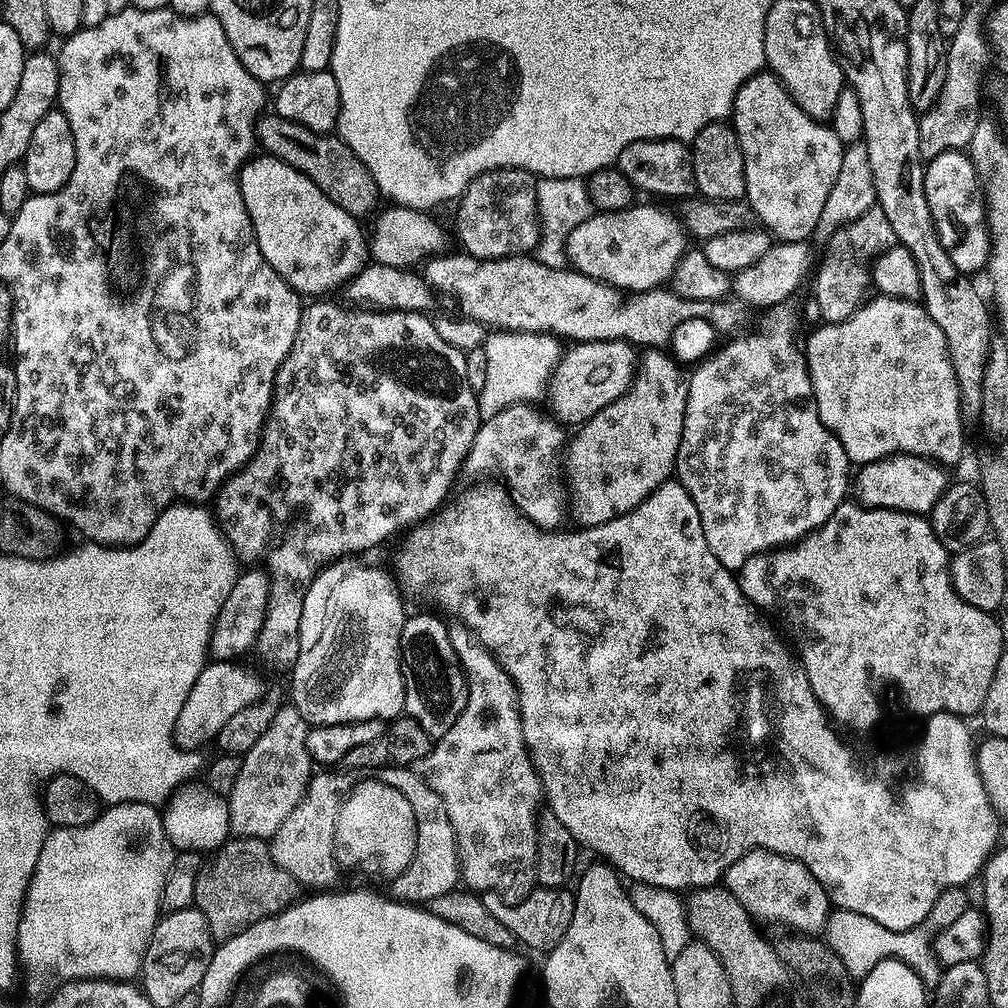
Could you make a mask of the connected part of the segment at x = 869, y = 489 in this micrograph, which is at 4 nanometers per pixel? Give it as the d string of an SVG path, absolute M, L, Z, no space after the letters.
M898 452L894 456L883 456L869 464L859 465L854 476L854 492L865 508L885 508L895 512L931 513L934 502L942 498L948 489L950 477L945 469L927 456L911 456L909 452Z

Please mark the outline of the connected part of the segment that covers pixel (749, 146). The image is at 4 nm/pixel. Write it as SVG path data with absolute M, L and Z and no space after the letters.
M761 70L742 82L732 100L730 123L736 132L738 146L744 159L744 177L746 190L744 195L748 205L754 210L757 221L777 241L804 242L812 231L820 228L822 206L826 206L826 197L834 187L834 178L838 178L838 169L842 166L842 154L846 145L827 123L810 118L794 98L784 88L784 83L770 70Z

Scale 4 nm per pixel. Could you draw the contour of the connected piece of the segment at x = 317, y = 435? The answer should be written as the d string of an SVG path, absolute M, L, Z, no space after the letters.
M320 300L309 303L312 305L310 305L309 308L307 305L307 307L301 311L300 321L298 322L298 334L294 338L294 346L290 346L290 354L286 354L286 358L282 362L282 366L274 378L274 386L272 387L272 406L268 410L268 420L264 424L264 433L260 436L260 446L255 455L252 456L250 463L244 465L235 476L229 476L214 497L214 505L216 504L216 508L214 507L215 519L218 521L221 531L224 536L227 537L228 543L231 544L237 557L239 557L241 561L252 560L248 562L262 562L263 567L267 571L269 580L271 581L270 602L268 603L268 610L266 612L266 618L262 624L262 630L256 639L254 652L255 655L260 655L270 667L284 668L284 670L291 670L293 666L296 665L298 650L300 649L300 627L302 626L302 610L299 605L306 602L306 590L310 590L312 581L316 575L320 573L321 568L323 568L325 564L331 563L334 560L347 557L349 554L360 554L356 552L362 551L363 548L372 548L375 544L380 544L383 540L390 539L395 532L401 531L400 533L403 533L405 530L411 529L413 526L427 521L429 517L441 507L440 502L443 500L444 495L447 494L448 486L451 484L452 478L455 476L460 463L462 465L465 463L468 451L472 449L472 443L476 437L476 432L480 429L482 423L480 411L476 405L477 393L473 392L471 386L468 385L468 379L466 378L466 362L464 361L465 353L459 352L454 346L449 346L447 342L442 342L442 338L438 335L435 323L433 323L431 319L428 321L426 318L427 315L418 312L382 312L379 310L352 310L356 312L350 312L346 308L339 308L336 304L326 304L324 302L326 301Z

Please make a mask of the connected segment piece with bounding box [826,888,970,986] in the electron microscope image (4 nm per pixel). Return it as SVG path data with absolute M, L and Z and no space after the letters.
M948 888L938 898L938 902L934 902L934 910L926 914L926 918L917 928L912 928L908 932L886 930L886 926L878 926L878 922L862 914L833 911L828 918L826 942L834 950L834 954L838 954L838 958L842 958L842 962L848 965L848 972L854 978L862 978L868 973L869 966L883 960L900 960L904 964L909 964L925 985L935 986L940 981L942 970L932 957L930 945L937 932L951 926L957 918L962 918L962 914L970 906L966 893L964 888Z

